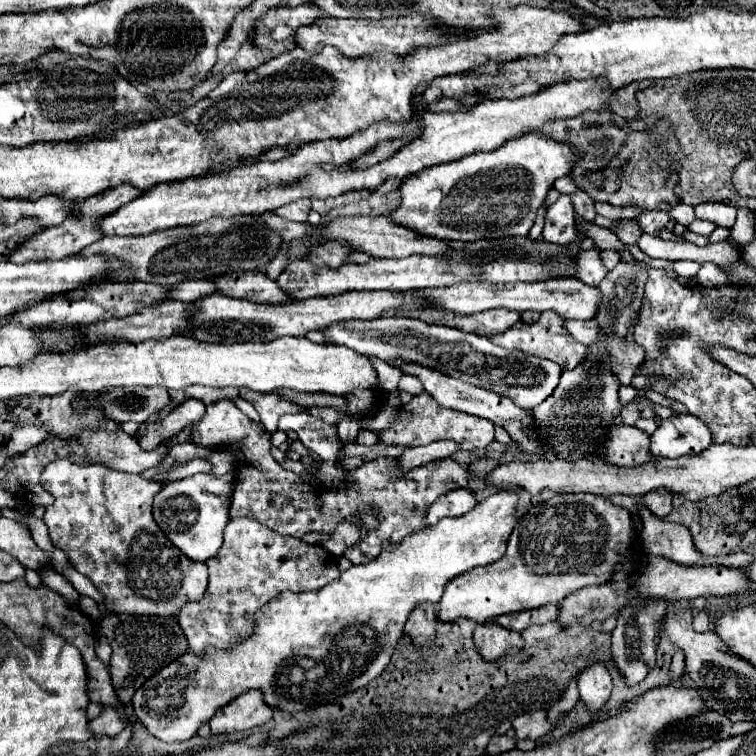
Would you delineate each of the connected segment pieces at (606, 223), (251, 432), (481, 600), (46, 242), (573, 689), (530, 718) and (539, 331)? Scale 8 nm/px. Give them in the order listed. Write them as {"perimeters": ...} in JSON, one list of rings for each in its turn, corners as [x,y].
{"perimeters":[[[[597,216],[597,218],[595,218],[595,224],[613,230],[623,242],[627,242],[627,246],[637,244],[637,240],[641,238],[639,226],[637,226],[635,222],[631,222],[631,220],[607,220],[607,218],[603,218],[603,216]]],[[[217,400],[209,404],[207,414],[193,424],[191,442],[203,448],[229,448],[233,452],[237,474],[229,510],[231,518],[253,516],[279,534],[303,538],[309,532],[331,534],[349,516],[359,512],[375,516],[379,526],[367,530],[367,536],[361,540],[361,544],[343,552],[343,556],[353,564],[367,564],[383,550],[397,546],[405,536],[423,530],[427,526],[427,508],[453,486],[467,486],[469,482],[469,466],[451,458],[429,462],[403,476],[399,462],[395,458],[383,456],[347,472],[339,464],[343,442],[339,440],[337,426],[315,418],[309,410],[287,416],[287,430],[293,430],[303,446],[321,458],[315,476],[295,474],[281,468],[271,456],[271,434],[267,434],[259,422],[247,418],[233,400]]],[[[555,494],[549,502],[537,504],[519,518],[507,542],[507,552],[501,560],[483,568],[469,570],[467,574],[461,574],[445,586],[443,598],[439,600],[437,618],[441,622],[455,622],[459,618],[467,618],[483,624],[501,614],[557,604],[583,586],[607,582],[615,566],[621,564],[625,558],[641,558],[641,546],[633,544],[635,532],[631,526],[631,512],[627,508],[615,506],[607,498],[595,494]]],[[[123,184],[111,190],[103,190],[91,198],[87,198],[85,202],[77,204],[75,210],[65,218],[63,224],[53,226],[53,228],[45,228],[43,232],[39,232],[37,236],[29,238],[25,244],[21,244],[13,254],[11,254],[11,262],[15,264],[27,264],[27,262],[47,262],[47,260],[61,260],[67,258],[71,254],[77,254],[79,250],[83,250],[85,246],[97,242],[103,238],[103,232],[99,230],[99,222],[107,216],[113,214],[115,210],[119,210],[121,206],[125,206],[127,202],[135,200],[137,196],[141,196],[143,190],[131,186],[131,184]]],[[[572,679],[567,687],[567,690],[563,692],[563,696],[552,706],[552,709],[548,709],[548,719],[550,722],[556,722],[563,713],[568,712],[574,708],[579,701],[579,691],[577,688],[576,679]]],[[[541,710],[539,712],[529,712],[527,716],[519,716],[519,718],[513,720],[513,730],[515,730],[517,738],[539,740],[551,728],[553,728],[553,724],[547,722],[547,714],[541,712]]],[[[543,312],[541,318],[533,324],[525,324],[525,322],[517,322],[515,326],[511,326],[507,332],[503,334],[497,334],[491,338],[495,344],[503,346],[503,348],[509,348],[509,350],[523,350],[525,354],[531,354],[531,356],[539,356],[539,358],[547,358],[547,360],[553,360],[557,362],[559,366],[563,368],[575,368],[583,358],[585,358],[585,352],[587,352],[587,346],[585,344],[579,344],[575,342],[563,328],[563,318],[557,316],[555,312]]]]}

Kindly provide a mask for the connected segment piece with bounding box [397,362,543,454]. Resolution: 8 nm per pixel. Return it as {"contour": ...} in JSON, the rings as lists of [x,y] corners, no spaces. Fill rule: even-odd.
{"contour":[[[397,362],[397,366],[405,372],[405,374],[413,374],[417,378],[421,378],[425,390],[445,408],[453,408],[453,410],[463,410],[467,414],[473,414],[473,416],[479,416],[479,418],[487,418],[491,420],[493,424],[499,424],[503,426],[509,436],[527,452],[537,452],[537,454],[543,454],[543,448],[539,448],[539,440],[537,440],[537,434],[535,434],[535,426],[533,426],[533,418],[531,418],[531,412],[529,410],[521,410],[517,408],[509,398],[505,396],[499,396],[491,390],[485,390],[485,388],[477,388],[473,384],[467,384],[467,382],[459,382],[447,374],[441,374],[439,370],[431,370],[431,368],[425,368],[421,364],[407,364],[407,362]]]}

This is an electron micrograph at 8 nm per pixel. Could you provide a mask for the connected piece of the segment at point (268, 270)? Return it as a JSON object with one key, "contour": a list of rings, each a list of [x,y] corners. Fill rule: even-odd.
{"contour":[[[283,247],[278,251],[276,257],[267,264],[263,273],[265,273],[268,278],[275,281],[280,273],[286,268],[287,260],[287,248]]]}

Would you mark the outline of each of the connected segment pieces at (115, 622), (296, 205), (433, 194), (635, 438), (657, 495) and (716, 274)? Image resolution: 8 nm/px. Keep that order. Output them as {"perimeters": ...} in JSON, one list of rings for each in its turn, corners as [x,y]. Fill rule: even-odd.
{"perimeters":[[[[113,614],[111,618],[101,620],[101,632],[113,648],[111,682],[115,692],[119,690],[123,698],[127,698],[127,694],[131,696],[131,688],[137,690],[147,678],[187,652],[187,638],[175,618]]],[[[297,200],[297,202],[291,202],[287,206],[281,206],[275,210],[275,214],[287,218],[287,220],[297,220],[297,222],[305,222],[307,220],[307,214],[311,210],[311,200]]],[[[525,134],[493,152],[475,152],[409,176],[401,186],[401,204],[387,216],[391,222],[407,226],[417,234],[441,240],[471,242],[481,238],[527,236],[553,182],[567,176],[575,162],[579,162],[579,150],[575,146],[541,134]]],[[[613,424],[609,438],[603,446],[605,460],[615,466],[639,466],[639,462],[647,462],[647,458],[655,458],[649,450],[651,436],[641,432],[635,426]]],[[[651,490],[651,494],[643,496],[643,504],[659,518],[665,518],[673,508],[673,494],[667,494],[667,490]]],[[[703,262],[697,276],[695,276],[697,284],[701,286],[721,286],[721,284],[729,284],[727,276],[723,274],[723,270],[719,270],[715,264],[711,262]]]]}

